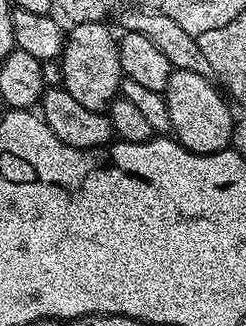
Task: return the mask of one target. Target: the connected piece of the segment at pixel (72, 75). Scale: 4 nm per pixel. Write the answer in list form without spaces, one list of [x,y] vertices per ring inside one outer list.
[[[105,21],[79,22],[71,25],[71,30],[65,35],[60,55],[61,89],[66,90],[68,96],[73,96],[84,108],[92,108],[92,112],[109,111],[114,99],[119,97],[124,77],[118,38],[106,25]]]

